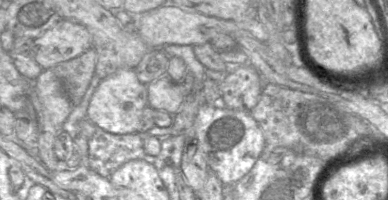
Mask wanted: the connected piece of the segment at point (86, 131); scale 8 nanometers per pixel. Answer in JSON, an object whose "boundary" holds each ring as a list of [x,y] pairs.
{"boundary":[[[84,119],[77,124],[77,134],[83,134],[88,141],[88,167],[101,175],[109,178],[113,172],[130,160],[142,159],[154,165],[155,157],[149,157],[143,148],[143,139],[140,134],[112,134],[88,119]]]}

